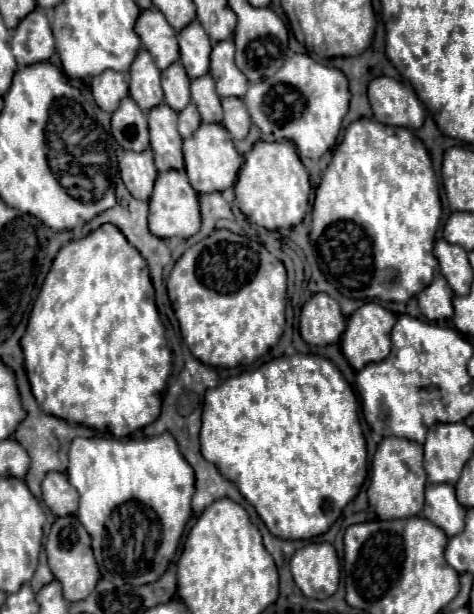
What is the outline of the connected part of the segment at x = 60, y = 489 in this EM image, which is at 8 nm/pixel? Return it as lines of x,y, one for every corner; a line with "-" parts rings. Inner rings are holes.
48,472
42,482
42,498
44,504
56,516
68,516
76,512
78,494
76,488
70,486
64,472

